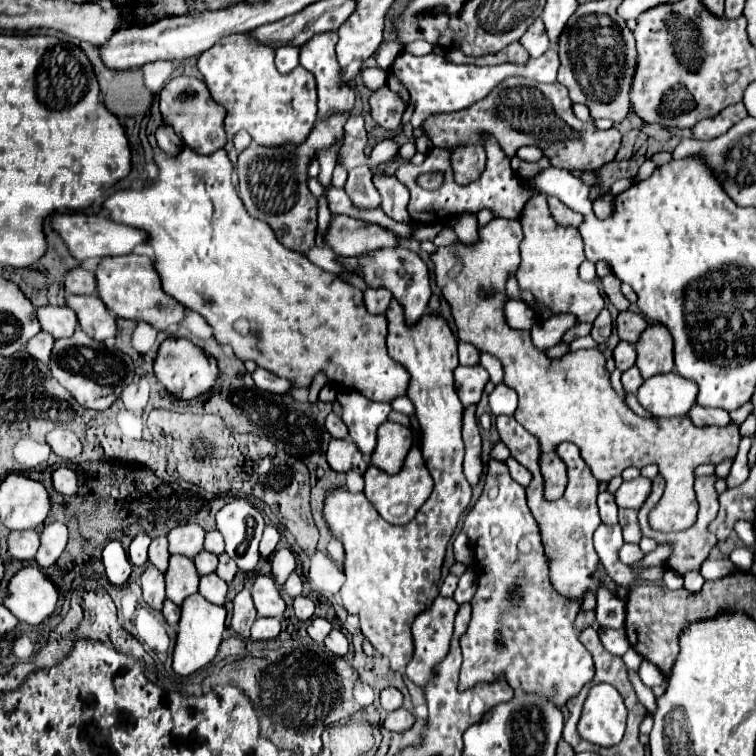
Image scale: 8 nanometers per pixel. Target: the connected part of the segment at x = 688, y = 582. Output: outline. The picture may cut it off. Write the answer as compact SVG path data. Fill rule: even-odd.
M686 572L684 576L684 586L690 592L698 592L706 580L700 576L700 572Z

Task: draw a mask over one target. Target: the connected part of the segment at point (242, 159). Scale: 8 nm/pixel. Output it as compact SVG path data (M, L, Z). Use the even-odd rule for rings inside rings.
M348 114L330 118L326 122L318 122L312 128L306 142L302 142L300 146L264 148L264 146L252 144L238 156L240 198L244 202L244 208L248 210L250 216L266 222L274 230L278 242L282 242L286 248L292 248L296 252L306 252L314 246L316 198L312 196L312 192L308 192L306 168L318 148L332 146L338 138L344 136L346 120L348 120Z

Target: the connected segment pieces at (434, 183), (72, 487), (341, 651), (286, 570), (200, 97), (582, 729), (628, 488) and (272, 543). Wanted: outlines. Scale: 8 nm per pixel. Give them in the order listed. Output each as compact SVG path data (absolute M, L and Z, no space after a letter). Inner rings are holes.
M426 172L418 176L418 184L426 190L434 190L442 186L442 172Z
M60 466L52 474L52 480L54 480L54 488L60 494L76 494L76 490L78 490L78 474L76 474L76 470L72 470L68 466Z
M332 628L332 632L326 636L324 644L330 652L334 652L338 656L344 656L348 652L348 638L338 628Z
M280 548L274 552L272 558L272 576L276 580L278 586L282 586L286 582L286 578L290 576L290 572L296 568L296 556L290 548Z
M176 76L160 90L160 114L162 120L174 128L176 136L184 142L186 148L198 154L214 154L224 148L226 132L224 132L224 108L212 100L208 86L204 80L194 76Z
M594 684L584 700L578 722L580 738L602 747L620 742L626 728L626 706L610 684ZM610 702L618 702L618 708Z
M634 478L630 482L622 482L622 486L616 490L616 504L620 508L640 508L644 500L648 498L652 488L652 480L648 478Z
M266 526L262 542L260 542L260 554L262 554L262 558L268 558L276 550L278 540L280 540L280 532L274 526Z

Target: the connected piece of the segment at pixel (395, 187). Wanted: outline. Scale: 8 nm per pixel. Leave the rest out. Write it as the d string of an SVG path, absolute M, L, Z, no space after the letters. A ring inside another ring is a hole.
M374 176L374 184L382 196L382 210L392 218L392 220L398 220L398 222L408 222L410 216L408 216L408 210L406 210L406 204L408 204L408 188L396 180L396 176Z

